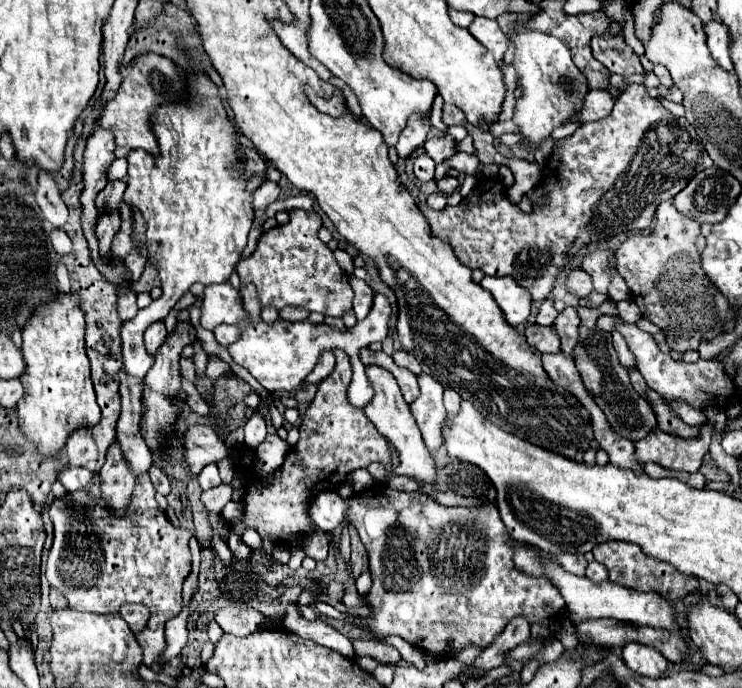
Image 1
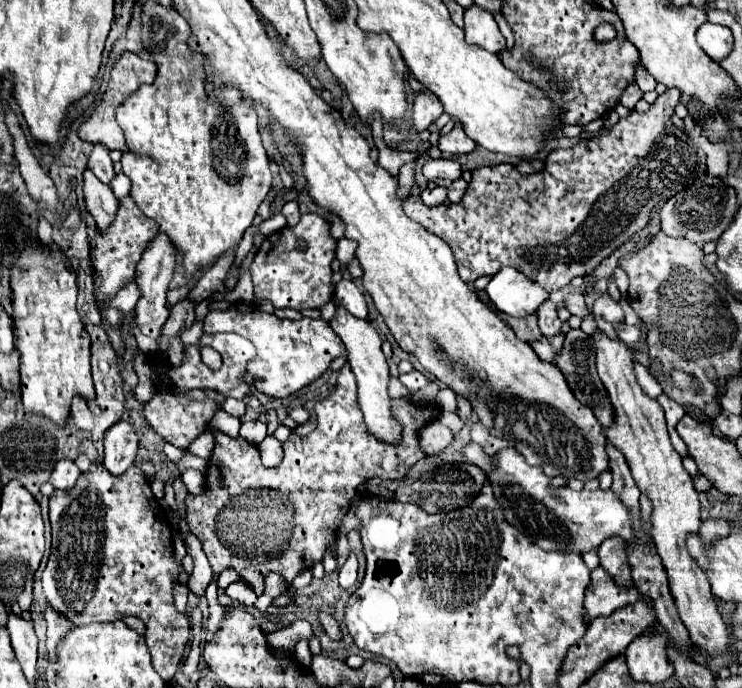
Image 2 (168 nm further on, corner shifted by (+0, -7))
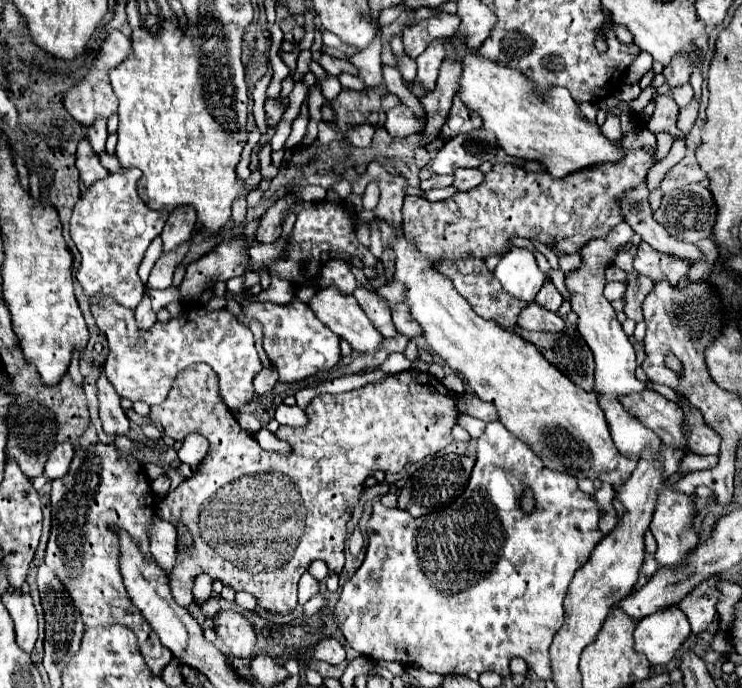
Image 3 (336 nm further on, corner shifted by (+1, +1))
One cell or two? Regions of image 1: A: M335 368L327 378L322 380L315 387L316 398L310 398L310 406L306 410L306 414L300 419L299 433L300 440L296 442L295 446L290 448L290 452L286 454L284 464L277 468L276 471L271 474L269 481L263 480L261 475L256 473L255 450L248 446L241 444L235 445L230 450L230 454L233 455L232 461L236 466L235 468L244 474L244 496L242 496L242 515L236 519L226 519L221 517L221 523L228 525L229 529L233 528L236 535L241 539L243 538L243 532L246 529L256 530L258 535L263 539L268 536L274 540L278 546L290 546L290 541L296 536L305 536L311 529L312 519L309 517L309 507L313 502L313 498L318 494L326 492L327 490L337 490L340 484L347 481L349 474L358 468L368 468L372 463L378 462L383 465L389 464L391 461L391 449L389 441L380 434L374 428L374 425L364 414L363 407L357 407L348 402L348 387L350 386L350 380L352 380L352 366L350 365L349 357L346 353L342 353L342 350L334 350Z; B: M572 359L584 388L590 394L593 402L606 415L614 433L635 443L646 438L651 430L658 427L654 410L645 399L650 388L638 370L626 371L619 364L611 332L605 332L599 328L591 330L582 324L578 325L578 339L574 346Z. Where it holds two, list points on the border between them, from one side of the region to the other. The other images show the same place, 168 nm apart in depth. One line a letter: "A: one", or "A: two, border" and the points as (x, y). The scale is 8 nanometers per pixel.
A: one
B: two, border (628, 371), (627, 374), (631, 387), (644, 398)

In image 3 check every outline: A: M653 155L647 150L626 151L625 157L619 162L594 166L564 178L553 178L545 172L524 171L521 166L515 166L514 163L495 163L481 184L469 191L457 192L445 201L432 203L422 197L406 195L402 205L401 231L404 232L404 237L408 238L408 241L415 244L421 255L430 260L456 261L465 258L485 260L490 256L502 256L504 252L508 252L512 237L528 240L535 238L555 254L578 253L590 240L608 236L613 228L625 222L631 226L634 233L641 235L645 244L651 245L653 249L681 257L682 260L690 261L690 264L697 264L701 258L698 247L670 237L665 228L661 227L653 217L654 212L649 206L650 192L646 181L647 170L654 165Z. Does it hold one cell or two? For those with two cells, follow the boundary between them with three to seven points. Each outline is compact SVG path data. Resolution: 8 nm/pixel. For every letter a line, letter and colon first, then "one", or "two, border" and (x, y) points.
A: two, border (645, 181), (643, 180), (637, 185), (627, 188), (620, 196), (617, 207), (622, 221)

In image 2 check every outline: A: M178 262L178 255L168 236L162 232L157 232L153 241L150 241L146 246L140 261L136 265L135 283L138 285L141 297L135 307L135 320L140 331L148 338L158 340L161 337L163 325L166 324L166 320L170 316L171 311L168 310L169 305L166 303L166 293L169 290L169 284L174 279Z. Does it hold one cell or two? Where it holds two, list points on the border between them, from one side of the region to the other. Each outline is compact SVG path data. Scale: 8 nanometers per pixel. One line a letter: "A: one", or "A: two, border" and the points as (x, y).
A: one

